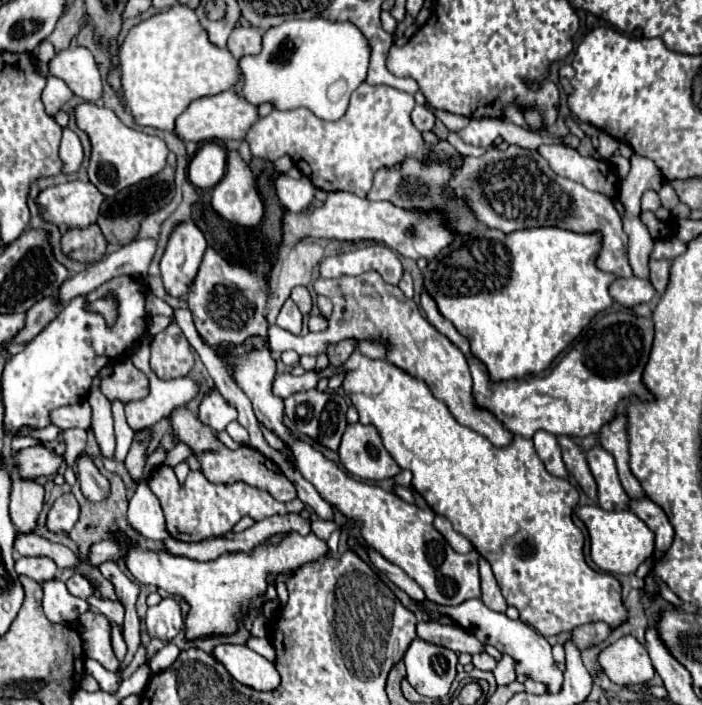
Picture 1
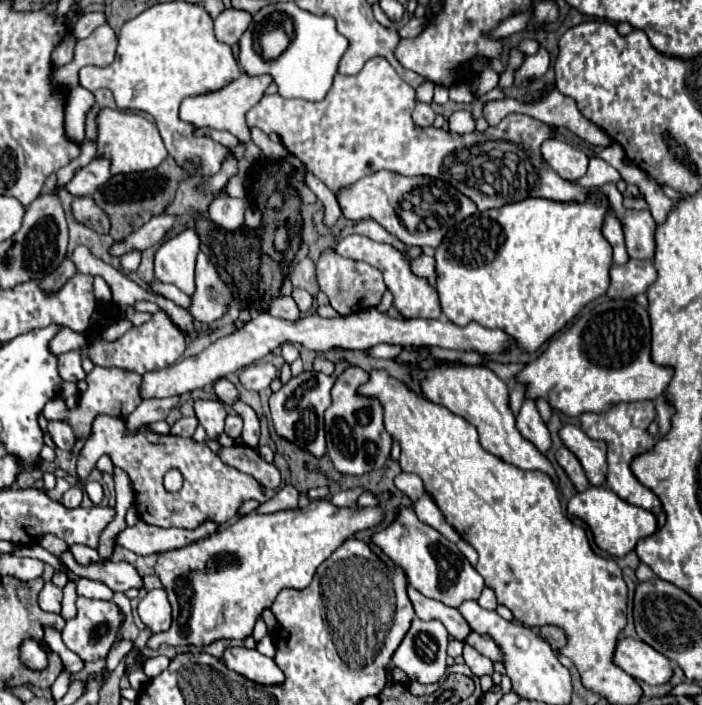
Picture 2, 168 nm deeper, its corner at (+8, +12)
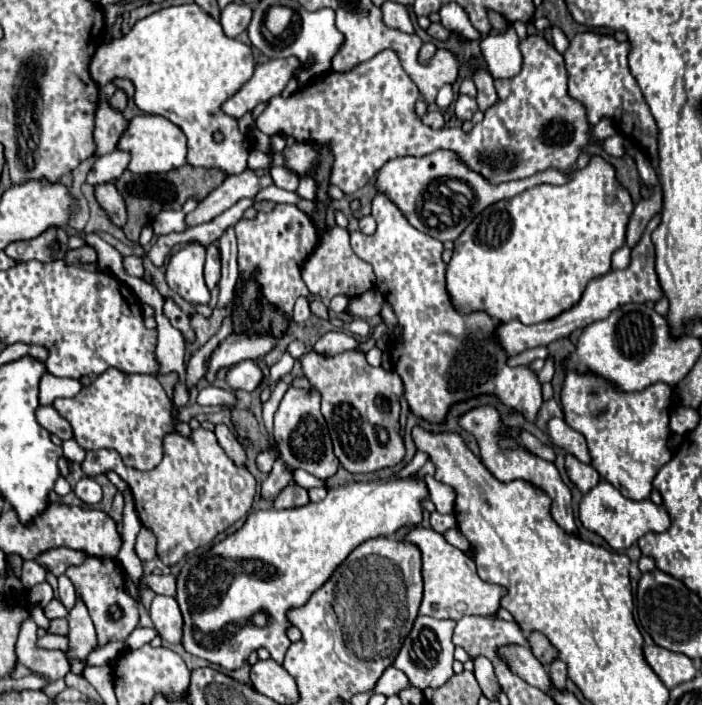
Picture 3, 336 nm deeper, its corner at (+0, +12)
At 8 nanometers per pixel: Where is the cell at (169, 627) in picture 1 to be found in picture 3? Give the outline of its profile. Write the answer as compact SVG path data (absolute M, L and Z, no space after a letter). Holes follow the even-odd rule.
M155 596L149 608L151 620L159 636L171 644L181 642L181 626L183 618L179 612L179 604L173 596Z

